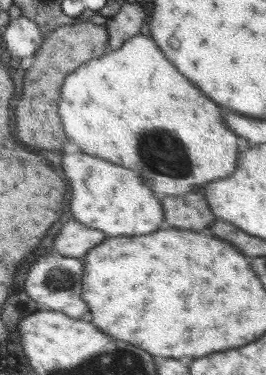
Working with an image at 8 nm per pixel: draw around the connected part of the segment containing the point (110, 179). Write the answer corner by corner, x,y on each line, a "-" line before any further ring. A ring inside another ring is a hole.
84,152
66,154
62,170
72,186
70,210
78,222
98,228
107,238
150,234
160,228
164,216
161,200
136,171

